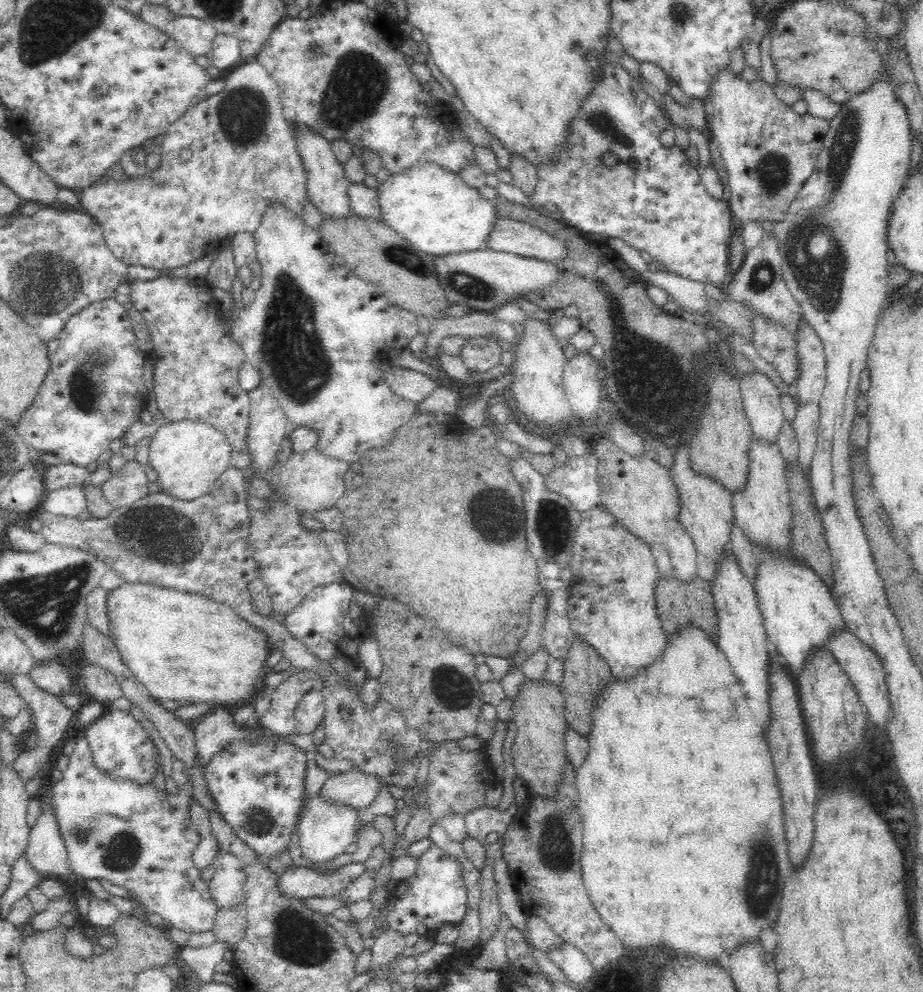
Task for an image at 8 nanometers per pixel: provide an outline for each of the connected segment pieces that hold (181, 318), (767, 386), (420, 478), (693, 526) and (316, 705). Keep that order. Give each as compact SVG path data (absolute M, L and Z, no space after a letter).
M158 277L154 280L129 280L130 285L130 301L128 307L134 307L138 312L142 313L148 329L150 329L150 335L152 335L152 345L154 348L146 354L146 357L151 358L151 363L154 365L155 371L153 376L153 389L156 392L156 403L158 405L158 412L162 413L167 422L180 422L182 420L190 420L192 422L204 422L216 428L219 432L222 432L227 437L231 452L231 467L238 468L239 470L248 470L251 464L251 455L249 447L246 445L248 442L249 426L250 426L250 397L248 397L248 391L240 388L238 375L240 365L245 361L246 355L243 348L234 340L230 320L224 319L222 321L222 309L221 303L212 295L214 287L210 285L205 277L196 277L194 279L190 277Z
M756 368L743 375L739 383L753 438L759 438L760 442L777 442L785 420L778 388Z
M417 413L408 423L400 426L395 431L392 441L388 442L386 446L372 448L372 450L364 452L364 457L359 461L362 465L360 474L363 476L363 484L346 490L338 502L338 506L344 510L345 515L343 529L340 532L344 535L349 552L347 569L362 582L370 593L381 599L387 606L394 608L399 604L406 605L411 614L430 620L433 626L446 634L452 643L467 649L473 655L484 654L488 656L488 654L492 654L500 656L500 652L502 652L500 648L516 648L516 646L512 646L516 642L504 642L504 640L518 640L518 638L512 638L512 634L516 634L516 632L520 634L522 632L520 626L527 626L529 608L534 595L538 591L537 562L532 554L528 552L528 546L526 546L526 530L524 530L526 512L524 512L524 500L520 498L522 490L520 490L520 484L516 482L516 477L512 475L511 459L501 454L499 449L496 448L498 434L491 422L479 428L471 428L462 421L452 419L446 425L437 416Z
M680 444L673 457L673 464L668 468L672 481L680 495L680 514L678 520L686 533L692 537L697 552L697 569L695 574L704 582L712 585L718 560L722 558L726 544L731 538L733 506L732 496L717 480L694 472L690 461L690 447Z
M316 689L305 692L296 707L296 734L312 734L316 727L323 722L325 702L323 694Z

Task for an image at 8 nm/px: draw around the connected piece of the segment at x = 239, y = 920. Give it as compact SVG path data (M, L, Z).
M242 903L231 909L222 908L217 913L212 931L218 941L228 943L230 947L236 947L240 940L244 939L247 928L245 906Z

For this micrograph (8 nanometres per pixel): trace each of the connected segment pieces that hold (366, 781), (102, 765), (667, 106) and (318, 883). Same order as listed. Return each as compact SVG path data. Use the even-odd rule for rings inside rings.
M348 770L345 773L331 774L320 789L322 799L342 802L348 807L362 810L368 808L380 790L378 778L362 771Z
M107 711L91 722L85 731L85 737L94 759L94 764L102 772L119 776L124 780L134 780L138 784L149 784L156 776L156 760L159 752L150 736L139 721L129 711Z
M662 94L663 99L663 114L665 116L666 123L668 126L672 124L677 124L681 128L690 128L694 127L706 136L706 140L712 138L711 130L707 128L707 122L705 119L704 111L704 98L690 98L689 105L684 107L677 103L672 95ZM669 117L669 120L667 120ZM706 130L706 133L704 132Z
M362 862L346 864L334 872L293 865L279 876L278 889L284 896L299 900L336 898L351 881L356 880L365 871L367 869Z

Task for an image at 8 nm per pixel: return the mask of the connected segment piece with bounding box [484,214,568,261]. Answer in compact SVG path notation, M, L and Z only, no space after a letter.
M500 214L484 246L543 261L564 260L568 256L568 249L561 240L531 224L510 220Z

